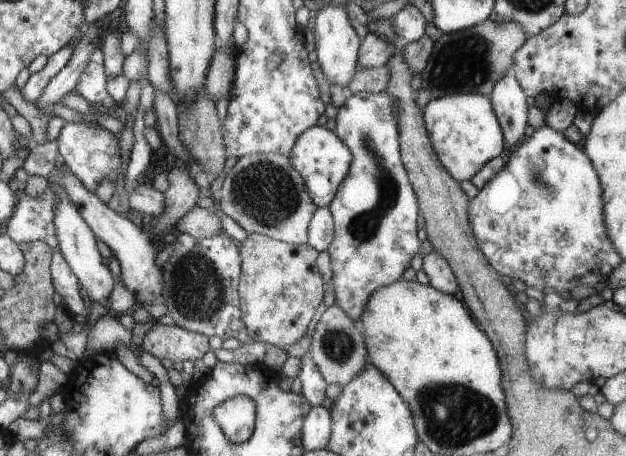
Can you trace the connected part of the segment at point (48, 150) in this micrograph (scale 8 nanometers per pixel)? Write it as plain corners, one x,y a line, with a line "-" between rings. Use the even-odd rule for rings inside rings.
57,139
52,141
47,140
42,145
31,145
21,168
29,176
44,177
47,179
51,169
55,167
59,159

